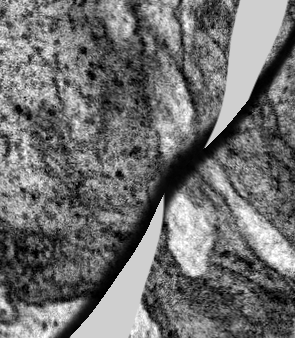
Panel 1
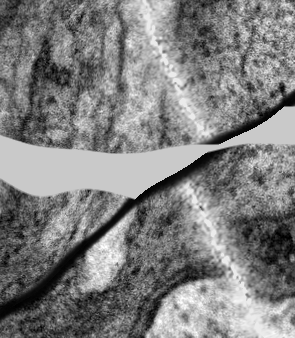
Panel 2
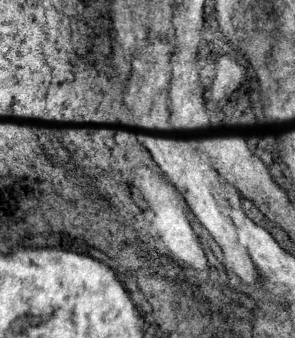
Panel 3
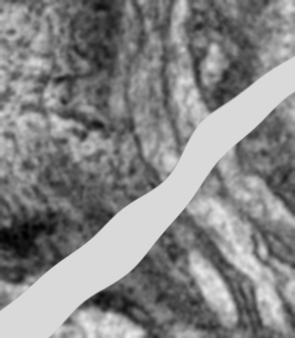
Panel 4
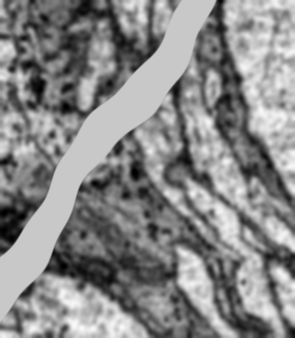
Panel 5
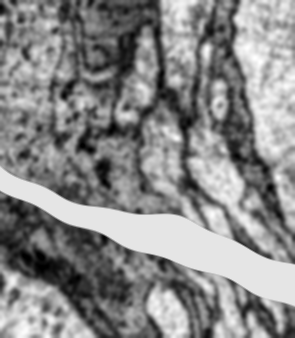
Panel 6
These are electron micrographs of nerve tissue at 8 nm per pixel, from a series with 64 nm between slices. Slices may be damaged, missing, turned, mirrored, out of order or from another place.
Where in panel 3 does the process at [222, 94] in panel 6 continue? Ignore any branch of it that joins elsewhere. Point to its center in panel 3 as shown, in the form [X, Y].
[229, 75]

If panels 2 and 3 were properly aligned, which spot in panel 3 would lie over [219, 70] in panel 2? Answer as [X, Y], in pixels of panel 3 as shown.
[75, 83]

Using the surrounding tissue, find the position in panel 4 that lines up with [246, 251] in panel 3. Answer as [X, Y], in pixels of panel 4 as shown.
[275, 289]

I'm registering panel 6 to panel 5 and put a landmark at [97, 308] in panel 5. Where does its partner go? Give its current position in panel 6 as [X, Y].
[62, 324]

